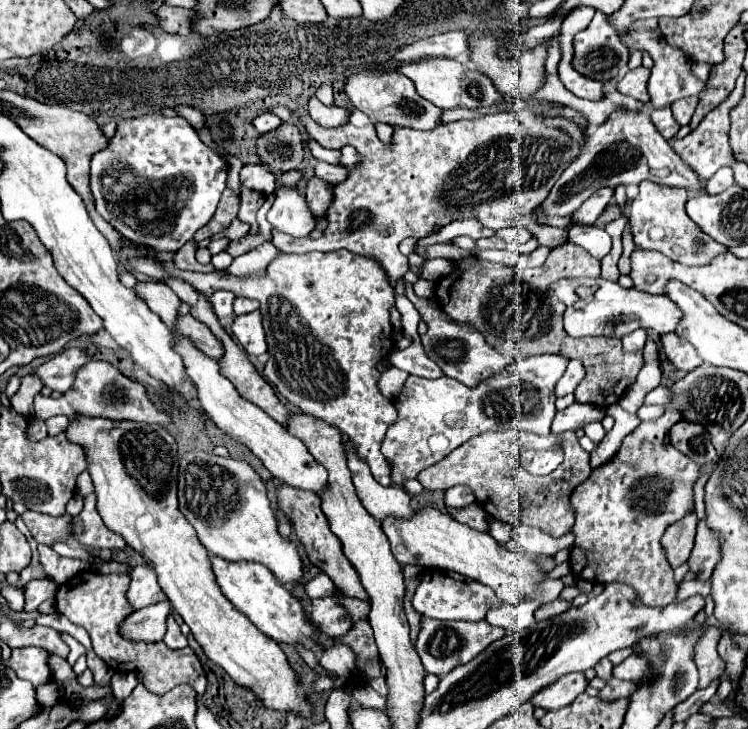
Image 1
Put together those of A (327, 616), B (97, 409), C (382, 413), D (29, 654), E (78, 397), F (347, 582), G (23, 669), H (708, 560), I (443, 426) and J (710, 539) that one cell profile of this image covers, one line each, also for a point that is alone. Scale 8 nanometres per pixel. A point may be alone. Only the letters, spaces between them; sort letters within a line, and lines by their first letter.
A
B E
C
D G
F
H J
I

